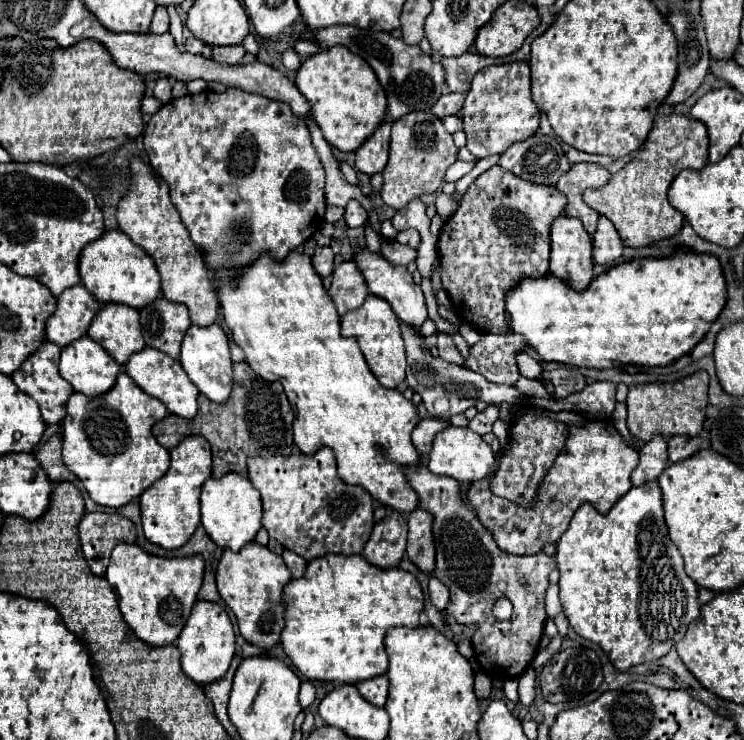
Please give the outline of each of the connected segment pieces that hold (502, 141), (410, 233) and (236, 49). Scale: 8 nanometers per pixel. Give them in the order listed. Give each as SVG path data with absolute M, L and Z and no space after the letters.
M524 60L488 66L476 72L466 100L462 106L466 148L476 158L486 158L490 154L502 154L514 142L526 140L538 130L540 110L530 94L530 66Z
M410 228L410 230L402 230L402 232L398 232L396 240L398 240L400 244L410 246L410 248L418 248L418 244L420 244L420 236L418 236L418 232L412 230L412 228Z
M220 46L218 54L220 56L212 56L212 60L222 62L222 64L242 64L244 48L242 46Z

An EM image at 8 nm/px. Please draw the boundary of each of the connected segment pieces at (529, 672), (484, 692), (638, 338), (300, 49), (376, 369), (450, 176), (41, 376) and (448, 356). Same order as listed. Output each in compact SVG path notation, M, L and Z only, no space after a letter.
M530 666L524 670L524 674L518 678L519 702L524 706L529 706L534 702L534 684L536 684L536 670Z
M476 672L474 676L474 690L478 698L488 698L490 690L492 690L492 678L486 676L484 672Z
M684 252L684 254L674 254L668 258L640 258L640 260L630 260L630 262L618 264L618 266L610 268L608 272L596 276L584 292L570 288L568 284L564 284L564 280L560 280L552 274L544 276L544 278L524 278L524 280L520 280L520 284L516 284L514 288L510 288L506 292L506 322L510 326L510 332L524 336L526 344L532 346L540 354L540 358L546 362L562 362L562 364L578 366L578 368L614 368L620 364L668 366L674 360L678 360L680 356L688 354L700 342L700 336L704 336L704 332L708 332L712 320L716 320L716 316L720 314L720 308L724 308L724 296L726 296L724 276L720 272L720 262L716 260L716 256Z
M302 40L302 42L296 42L294 48L302 58L308 58L320 50L320 44L316 40Z
M368 294L368 300L356 312L348 312L348 316L340 318L342 336L354 336L358 346L378 382L384 388L396 388L404 378L406 370L406 356L404 356L404 342L400 336L400 320L394 316L390 304L374 294Z
M454 162L448 172L446 172L446 182L458 182L462 176L466 176L472 168L476 166L476 162Z
M44 340L36 352L32 352L22 366L12 374L14 384L24 390L28 396L32 396L42 412L42 418L46 424L60 424L64 418L64 408L68 396L74 392L72 386L58 374L58 358L60 358L60 346Z
M438 332L436 338L438 338L436 348L440 352L440 358L446 360L446 362L452 362L452 364L460 364L462 366L464 364L464 358L460 356L460 352L458 352L452 336L450 334L444 334L444 332Z

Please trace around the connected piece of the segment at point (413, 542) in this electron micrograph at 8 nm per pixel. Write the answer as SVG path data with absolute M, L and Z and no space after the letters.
M414 510L408 518L408 556L416 562L422 572L432 574L434 570L434 534L432 516L426 510Z

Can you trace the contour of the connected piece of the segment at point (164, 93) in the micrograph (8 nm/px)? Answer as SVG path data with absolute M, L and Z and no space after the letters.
M160 78L160 80L156 82L154 96L156 96L158 100L162 100L162 102L168 102L168 100L170 100L170 90L172 90L172 84L170 84L170 82L172 82L170 78Z

